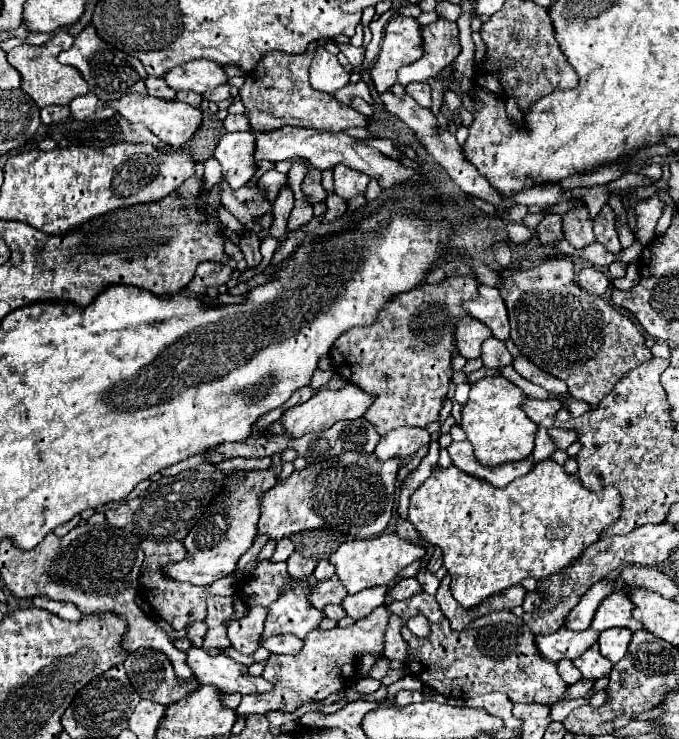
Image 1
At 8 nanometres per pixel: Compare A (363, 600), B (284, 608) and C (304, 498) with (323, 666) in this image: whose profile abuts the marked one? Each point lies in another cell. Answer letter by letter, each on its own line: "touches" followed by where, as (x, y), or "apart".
A: touches (370, 613)
B: touches (311, 631)
C: apart

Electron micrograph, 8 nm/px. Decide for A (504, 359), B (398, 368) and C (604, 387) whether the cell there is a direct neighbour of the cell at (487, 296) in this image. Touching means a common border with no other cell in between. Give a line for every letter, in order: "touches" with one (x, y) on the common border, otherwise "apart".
A: touches (498, 338)
B: touches (469, 299)
C: touches (506, 310)

